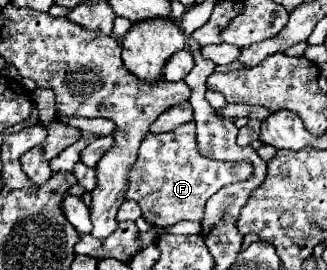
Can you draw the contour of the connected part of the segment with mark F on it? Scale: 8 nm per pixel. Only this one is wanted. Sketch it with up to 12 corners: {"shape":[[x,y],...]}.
{"shape":[[196,125],[148,133],[126,199],[150,225],[202,221],[250,163],[200,155]]}

